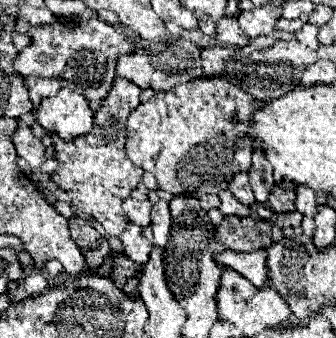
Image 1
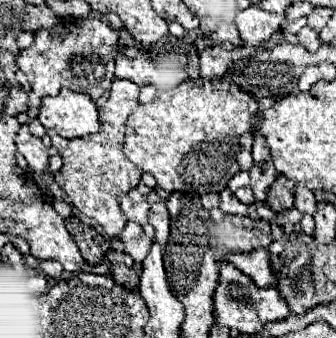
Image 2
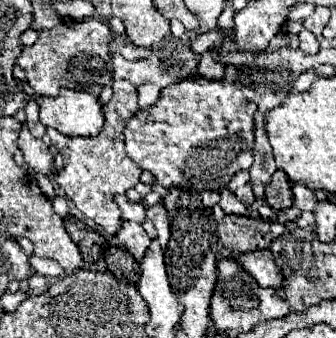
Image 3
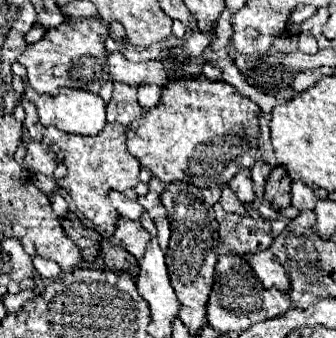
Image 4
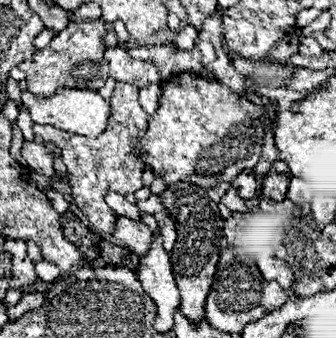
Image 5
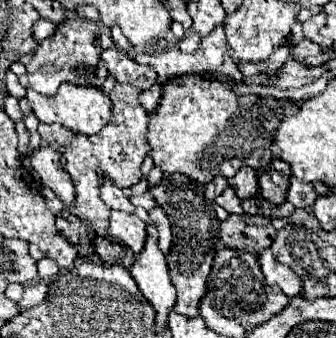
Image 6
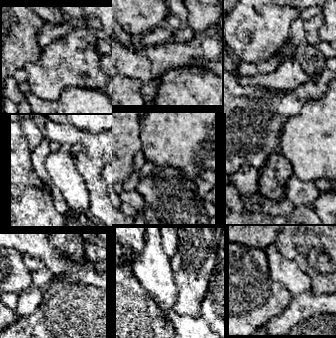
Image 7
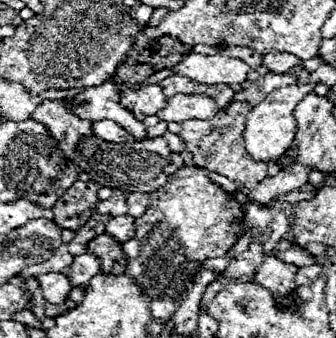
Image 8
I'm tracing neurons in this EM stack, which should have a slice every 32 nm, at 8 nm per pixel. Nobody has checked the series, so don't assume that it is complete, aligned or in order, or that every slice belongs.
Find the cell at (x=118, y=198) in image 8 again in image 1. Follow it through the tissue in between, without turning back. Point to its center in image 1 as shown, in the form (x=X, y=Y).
(x=230, y=206)

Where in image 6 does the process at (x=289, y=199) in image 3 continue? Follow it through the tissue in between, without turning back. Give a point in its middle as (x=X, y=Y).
(x=273, y=184)

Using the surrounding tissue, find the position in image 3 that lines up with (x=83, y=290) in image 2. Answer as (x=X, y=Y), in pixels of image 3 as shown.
(x=83, y=290)

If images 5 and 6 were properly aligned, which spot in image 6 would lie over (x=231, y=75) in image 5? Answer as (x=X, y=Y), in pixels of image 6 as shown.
(x=235, y=75)

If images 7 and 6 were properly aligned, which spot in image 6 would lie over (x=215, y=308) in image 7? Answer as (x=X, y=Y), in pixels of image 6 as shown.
(x=211, y=306)

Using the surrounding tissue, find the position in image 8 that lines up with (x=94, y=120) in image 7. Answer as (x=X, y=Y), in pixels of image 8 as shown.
(x=255, y=122)

